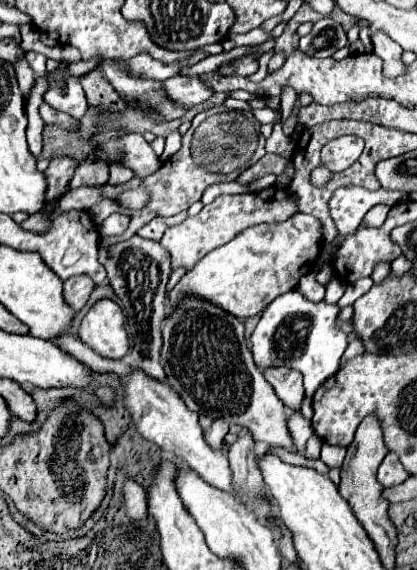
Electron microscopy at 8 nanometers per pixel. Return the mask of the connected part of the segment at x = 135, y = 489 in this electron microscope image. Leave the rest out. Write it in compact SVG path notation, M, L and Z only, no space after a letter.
M127 481L123 487L123 495L125 495L125 505L127 505L127 515L133 521L145 519L147 517L147 497L145 491L139 489L139 485L135 481Z

